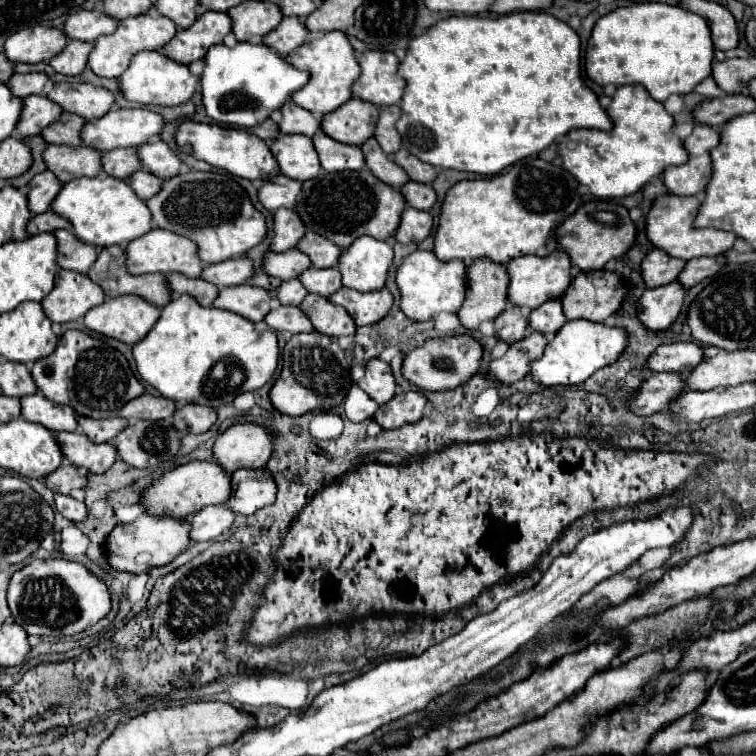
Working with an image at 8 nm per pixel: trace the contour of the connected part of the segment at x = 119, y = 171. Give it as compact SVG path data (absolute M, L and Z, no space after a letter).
M116 148L104 152L102 162L106 174L122 180L142 168L142 160L138 160L138 148Z

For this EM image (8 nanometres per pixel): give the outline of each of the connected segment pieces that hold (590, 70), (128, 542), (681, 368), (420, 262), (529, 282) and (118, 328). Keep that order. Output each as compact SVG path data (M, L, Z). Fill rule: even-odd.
M638 2L616 8L596 22L586 48L586 74L600 86L642 84L654 100L664 102L670 92L692 92L712 74L712 60L714 44L706 20L684 6Z
M142 512L134 522L130 524L118 524L108 540L106 540L106 552L108 562L116 570L124 572L146 572L150 566L164 566L172 562L178 554L182 554L190 544L190 518L182 522L182 518L174 516L152 516L148 512Z
M696 342L662 344L650 356L650 370L654 372L690 372L704 358L704 348Z
M418 250L404 258L402 266L396 270L396 284L400 288L402 300L400 308L410 320L430 320L440 312L458 312L466 300L466 264L462 260L442 262L434 252Z
M558 250L546 258L540 256L520 256L508 262L510 274L510 288L508 298L520 308L538 308L546 300L560 298L572 282L572 262L564 250Z
M124 294L108 298L104 304L92 308L84 316L86 328L126 344L136 344L150 332L160 318L160 310L142 296Z

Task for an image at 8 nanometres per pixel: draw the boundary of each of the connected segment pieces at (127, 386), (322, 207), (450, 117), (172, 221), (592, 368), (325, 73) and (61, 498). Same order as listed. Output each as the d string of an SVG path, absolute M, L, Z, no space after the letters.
M66 330L60 336L58 348L34 362L32 378L42 396L56 404L72 406L80 416L88 418L118 416L126 402L144 394L144 384L132 372L126 356L102 338L94 338L82 330Z
M364 168L338 174L320 172L316 178L306 180L302 184L302 198L294 210L300 214L308 230L332 240L342 248L348 248L364 234L378 240L392 240L404 208L406 200L402 192L380 182L368 168Z
M516 12L506 16L450 16L440 20L436 26L426 30L422 36L414 38L408 46L406 58L400 62L400 74L406 80L406 92L402 96L402 118L398 120L396 128L402 136L402 146L408 148L414 156L418 156L422 162L428 162L438 168L454 168L454 170L466 170L474 174L498 174L510 164L540 154L544 148L548 148L558 136L566 136L574 128L598 128L598 130L610 130L614 126L608 112L600 106L598 96L586 86L580 70L580 36L574 28L570 28L564 20L558 20L546 12Z
M184 172L164 182L162 192L148 200L154 226L196 240L204 264L224 262L246 254L268 236L266 218L254 208L250 196L228 174Z
M570 320L560 328L554 340L546 346L546 352L540 360L530 364L530 374L536 382L544 386L570 386L586 382L596 370L618 362L622 352L628 346L628 330L618 326L608 326L590 320Z
M340 30L328 32L322 38L312 38L306 44L302 44L294 54L288 54L288 60L302 70L310 72L310 80L304 88L294 92L294 102L306 110L310 110L316 116L326 116L334 112L336 108L344 106L352 98L352 84L360 76L360 64L356 58L356 50L348 42L348 36Z
M56 494L54 500L56 500L56 510L64 518L68 518L72 522L82 522L88 518L88 508L84 502L78 502L72 496L64 496L64 494Z

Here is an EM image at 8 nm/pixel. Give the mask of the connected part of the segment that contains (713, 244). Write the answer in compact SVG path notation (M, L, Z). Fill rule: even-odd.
M668 194L668 196L656 198L648 214L648 222L646 222L648 240L656 248L668 252L670 256L682 258L682 260L690 260L698 256L718 256L718 254L728 252L736 240L734 232L724 232L716 228L696 228L694 220L698 216L698 210L700 210L700 200L696 196Z

